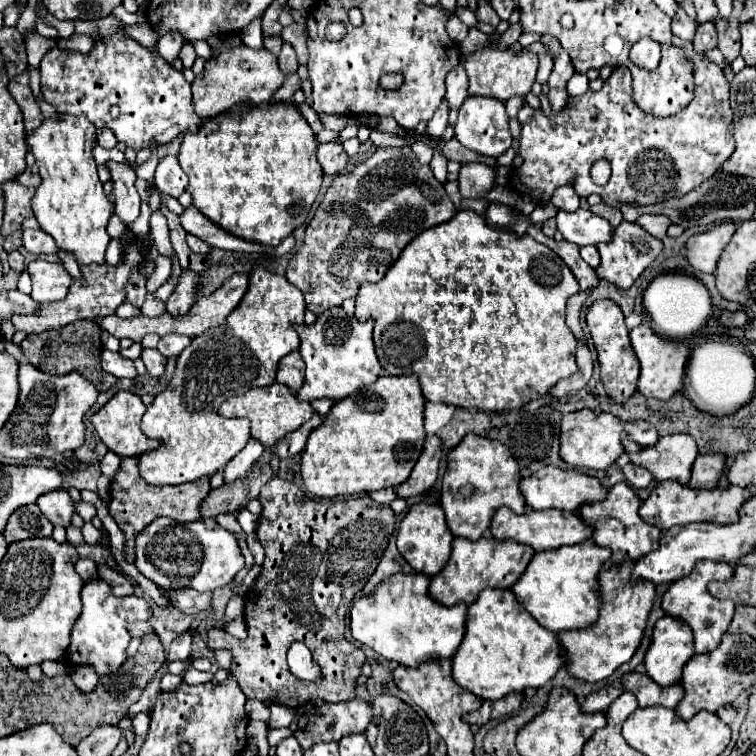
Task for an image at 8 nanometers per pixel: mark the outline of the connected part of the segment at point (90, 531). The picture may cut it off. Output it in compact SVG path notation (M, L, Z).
M87 522L83 528L81 528L81 532L83 532L83 538L85 538L85 542L89 545L95 545L101 536L101 531L99 528L96 528L91 524L91 522Z

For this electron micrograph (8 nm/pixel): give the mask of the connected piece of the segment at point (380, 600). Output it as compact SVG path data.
M395 574L371 594L355 600L351 608L351 634L389 662L415 668L435 658L451 658L465 636L467 606L441 606L427 594L429 578L423 574Z

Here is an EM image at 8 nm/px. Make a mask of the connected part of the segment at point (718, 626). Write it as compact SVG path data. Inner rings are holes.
M697 562L695 570L689 576L673 582L661 600L661 608L665 610L667 616L683 620L693 630L695 654L705 654L705 652L715 650L719 646L723 634L727 632L731 620L733 620L735 604L721 602L707 592L707 584L711 580L729 580L731 574L733 574L733 566L725 566L719 562Z

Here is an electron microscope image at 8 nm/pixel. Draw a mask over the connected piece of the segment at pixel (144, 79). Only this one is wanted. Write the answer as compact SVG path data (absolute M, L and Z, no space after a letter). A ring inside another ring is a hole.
M103 38L95 44L91 54L81 54L73 50L53 48L41 60L41 94L43 98L65 114L85 114L95 128L111 128L119 142L125 142L135 152L141 148L149 148L151 142L157 146L171 142L173 138L185 132L199 132L203 120L197 118L193 110L191 84L183 78L179 70L167 64L157 52L143 48L133 38ZM119 106L119 116L111 118L109 108Z

